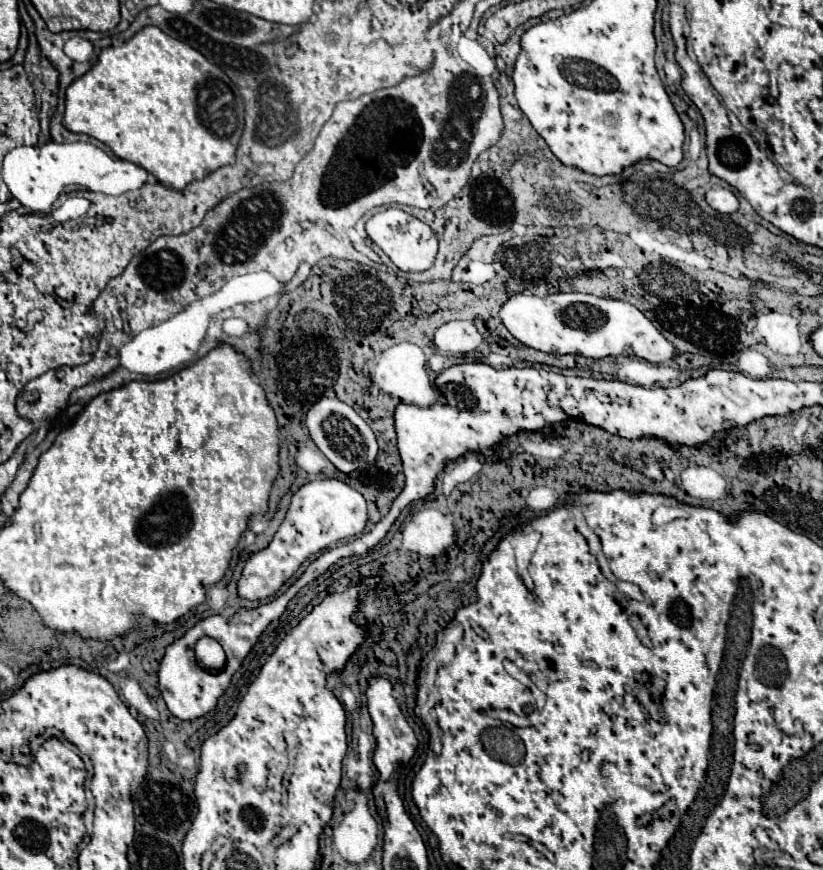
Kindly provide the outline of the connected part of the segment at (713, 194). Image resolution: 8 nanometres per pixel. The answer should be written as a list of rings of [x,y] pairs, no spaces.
[[[712,186],[708,192],[706,192],[706,202],[722,212],[722,214],[732,214],[738,210],[738,198],[732,190],[728,188],[722,188],[722,186]]]

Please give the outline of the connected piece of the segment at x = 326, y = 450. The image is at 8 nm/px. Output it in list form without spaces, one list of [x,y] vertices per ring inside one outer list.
[[[321,397],[316,404],[310,406],[306,414],[306,426],[308,426],[310,438],[314,440],[314,444],[340,472],[368,468],[370,464],[374,464],[376,454],[378,454],[378,442],[374,438],[374,432],[356,414],[356,410],[346,406],[344,402],[336,398]]]

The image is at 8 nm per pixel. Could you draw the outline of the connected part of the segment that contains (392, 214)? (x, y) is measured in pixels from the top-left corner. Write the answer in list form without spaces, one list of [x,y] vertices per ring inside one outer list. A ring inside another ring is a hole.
[[[386,208],[378,214],[374,214],[366,222],[366,232],[368,232],[370,240],[376,242],[388,254],[388,258],[404,272],[428,270],[438,252],[438,240],[436,240],[436,234],[432,232],[432,228],[400,208]]]

